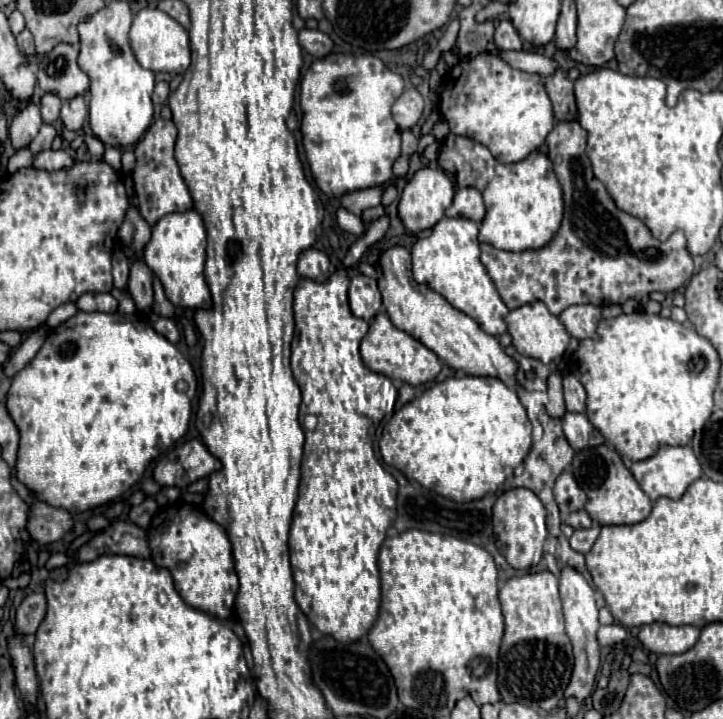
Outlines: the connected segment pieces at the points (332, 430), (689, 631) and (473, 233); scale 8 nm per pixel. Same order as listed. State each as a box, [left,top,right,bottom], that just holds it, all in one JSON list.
[[290,215,398,641],[640,623,700,655],[412,219,508,337]]

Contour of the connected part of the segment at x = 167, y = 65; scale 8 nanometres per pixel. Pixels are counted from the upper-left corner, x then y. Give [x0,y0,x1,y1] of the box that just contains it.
[130,9,190,73]

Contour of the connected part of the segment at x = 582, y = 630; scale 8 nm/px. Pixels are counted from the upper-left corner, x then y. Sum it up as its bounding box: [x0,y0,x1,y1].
[560,565,600,701]

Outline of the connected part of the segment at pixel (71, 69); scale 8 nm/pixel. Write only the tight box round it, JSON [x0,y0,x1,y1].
[38,43,90,101]

